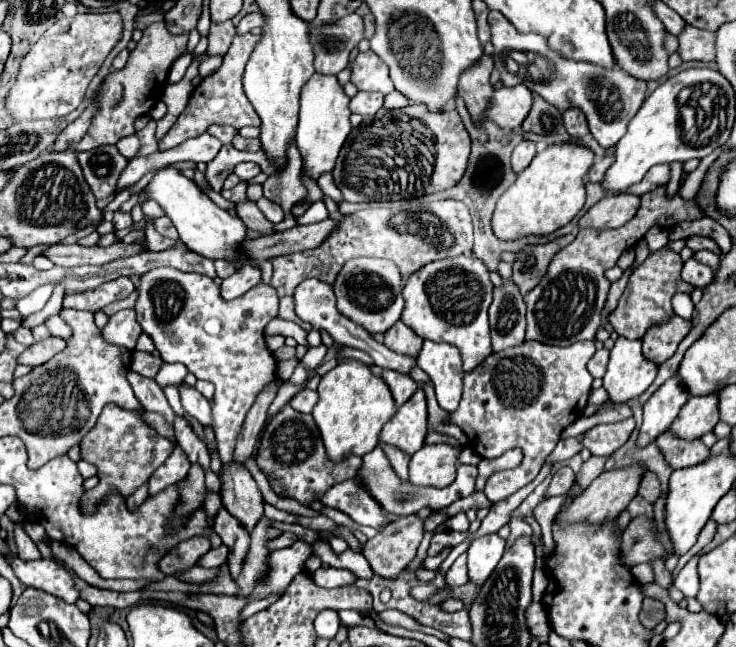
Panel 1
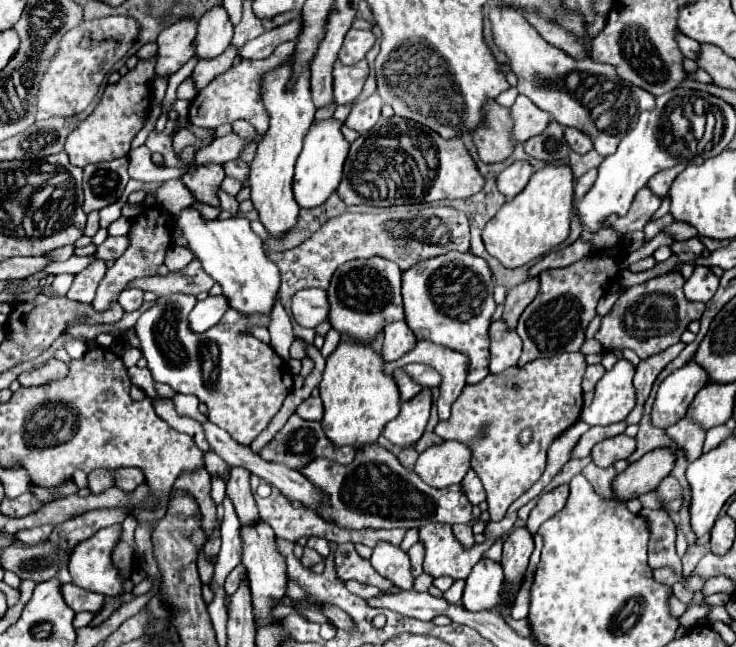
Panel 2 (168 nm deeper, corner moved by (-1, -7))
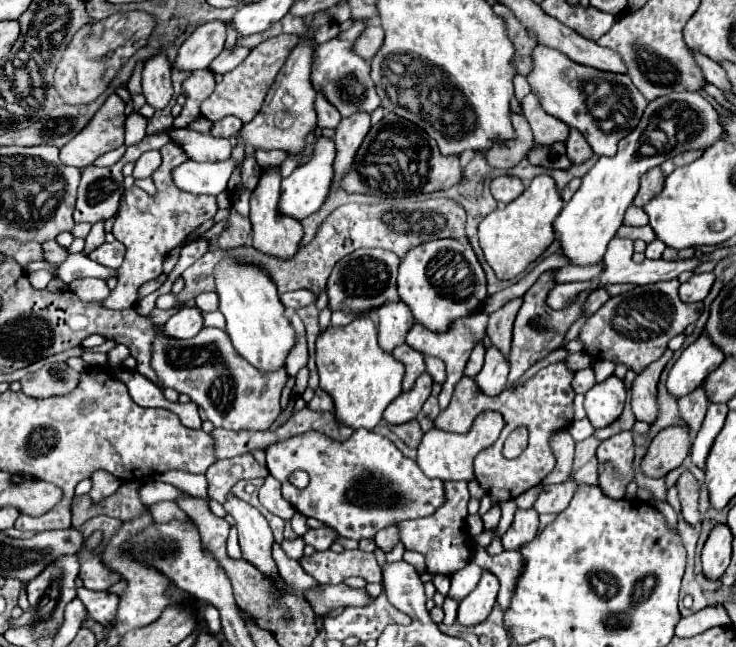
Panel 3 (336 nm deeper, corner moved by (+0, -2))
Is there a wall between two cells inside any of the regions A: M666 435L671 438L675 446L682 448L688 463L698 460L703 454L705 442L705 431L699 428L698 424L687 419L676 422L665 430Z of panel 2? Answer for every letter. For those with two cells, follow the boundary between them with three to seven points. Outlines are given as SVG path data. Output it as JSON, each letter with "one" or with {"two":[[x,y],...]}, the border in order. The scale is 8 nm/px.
{"A":"one"}

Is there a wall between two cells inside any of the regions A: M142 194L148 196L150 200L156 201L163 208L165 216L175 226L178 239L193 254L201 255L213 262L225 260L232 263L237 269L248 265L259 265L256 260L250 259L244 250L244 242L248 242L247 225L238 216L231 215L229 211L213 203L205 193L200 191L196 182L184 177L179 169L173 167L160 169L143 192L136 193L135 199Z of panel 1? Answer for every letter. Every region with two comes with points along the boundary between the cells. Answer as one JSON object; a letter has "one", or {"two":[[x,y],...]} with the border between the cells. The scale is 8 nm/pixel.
{"A":"one"}

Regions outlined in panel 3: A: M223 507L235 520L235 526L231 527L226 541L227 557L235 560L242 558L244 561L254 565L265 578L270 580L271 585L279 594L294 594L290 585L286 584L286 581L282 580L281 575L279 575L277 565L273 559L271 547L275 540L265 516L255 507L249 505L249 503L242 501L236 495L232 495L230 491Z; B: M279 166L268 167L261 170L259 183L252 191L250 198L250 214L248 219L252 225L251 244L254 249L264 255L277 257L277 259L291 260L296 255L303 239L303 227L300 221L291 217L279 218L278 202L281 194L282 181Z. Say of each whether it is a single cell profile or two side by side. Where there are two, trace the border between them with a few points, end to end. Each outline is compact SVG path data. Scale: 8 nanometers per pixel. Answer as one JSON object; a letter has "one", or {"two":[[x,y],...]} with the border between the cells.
{"A":{"two":[[235,525],[238,541],[242,557]]},"B":"one"}

